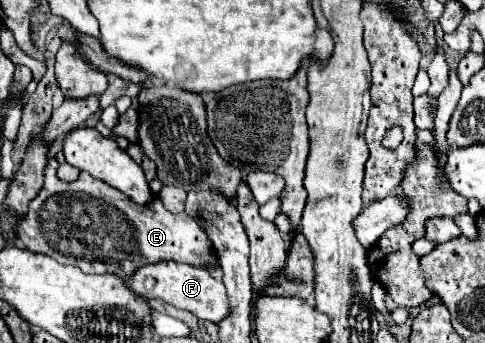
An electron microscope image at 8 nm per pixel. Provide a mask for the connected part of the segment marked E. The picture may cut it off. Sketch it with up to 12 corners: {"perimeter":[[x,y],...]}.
{"perimeter":[[81,173],[45,183],[17,227],[83,273],[219,267],[187,213]]}

